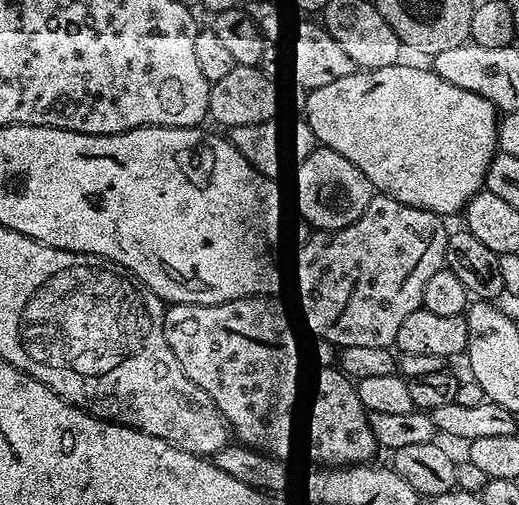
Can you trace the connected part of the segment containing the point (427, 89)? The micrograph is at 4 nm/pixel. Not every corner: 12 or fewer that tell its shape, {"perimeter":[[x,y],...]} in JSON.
{"perimeter":[[434,69],[323,87],[338,153],[450,216],[484,189],[494,103]]}

